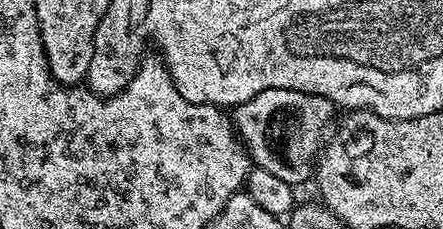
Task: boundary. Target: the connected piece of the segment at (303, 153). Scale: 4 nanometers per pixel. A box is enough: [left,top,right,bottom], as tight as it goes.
[229,89,337,185]

